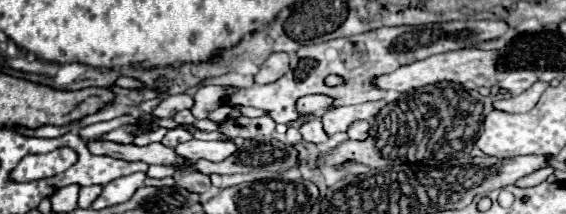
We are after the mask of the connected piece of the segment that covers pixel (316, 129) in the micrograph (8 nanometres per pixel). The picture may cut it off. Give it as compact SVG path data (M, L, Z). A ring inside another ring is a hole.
M308 118L308 120L304 120L298 130L300 130L300 134L302 134L302 138L304 138L306 142L320 144L320 142L326 142L326 140L328 140L328 136L326 136L326 132L322 130L322 124L320 124L318 118Z

